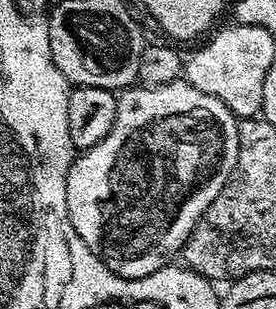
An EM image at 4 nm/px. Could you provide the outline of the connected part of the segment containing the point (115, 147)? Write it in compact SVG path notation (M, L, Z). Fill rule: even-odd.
M183 77L176 79L174 83L166 83L160 87L132 85L126 90L118 92L117 117L111 132L88 151L76 154L71 161L71 168L67 174L69 221L73 225L77 237L81 237L81 241L85 241L85 245L89 245L92 251L96 251L99 254L99 260L122 279L137 279L145 277L147 274L156 273L157 269L170 264L182 252L184 245L187 244L187 238L193 233L197 221L201 221L205 209L209 209L209 205L213 205L213 201L217 201L217 193L221 193L221 189L225 189L225 185L231 179L231 174L235 171L238 152L239 119L217 97L203 93L201 89L197 89Z

